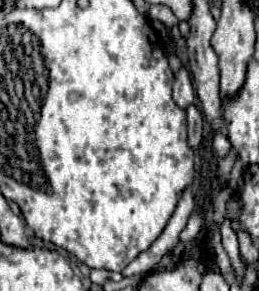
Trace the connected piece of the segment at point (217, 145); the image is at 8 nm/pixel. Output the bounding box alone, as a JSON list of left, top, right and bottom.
[213,130,231,156]

